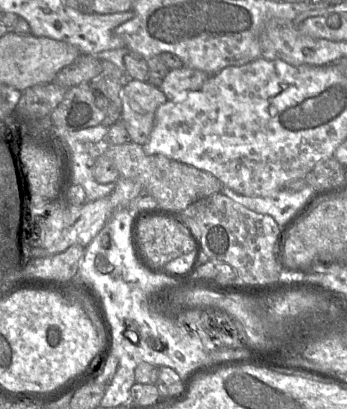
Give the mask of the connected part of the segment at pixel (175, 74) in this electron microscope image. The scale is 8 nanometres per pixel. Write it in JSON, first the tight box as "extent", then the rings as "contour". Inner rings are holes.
{"extent":[160,65,210,101],"contour":[[[183,65],[181,68],[168,71],[160,89],[168,101],[178,100],[191,91],[199,90],[209,77],[210,75],[204,71]]]}

